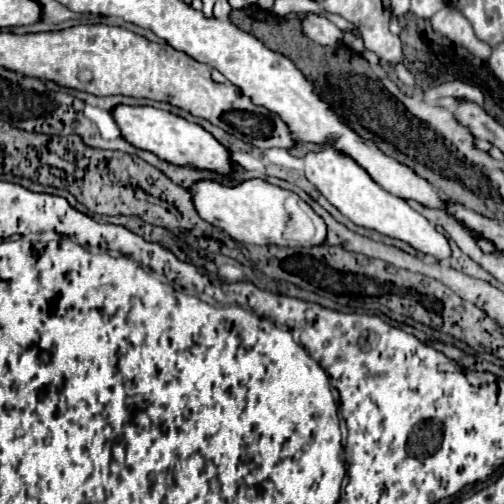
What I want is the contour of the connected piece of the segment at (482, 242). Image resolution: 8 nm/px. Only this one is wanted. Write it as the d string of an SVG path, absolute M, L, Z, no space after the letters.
M470 232L474 238L476 238L476 242L478 242L478 246L482 248L482 252L486 252L486 254L500 254L498 250L496 250L496 246L484 236L484 234L480 234L480 232Z

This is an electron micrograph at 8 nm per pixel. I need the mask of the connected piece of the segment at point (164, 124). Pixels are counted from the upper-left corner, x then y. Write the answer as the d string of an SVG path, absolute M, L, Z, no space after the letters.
M118 104L112 108L112 116L122 130L122 136L136 148L158 154L162 160L172 164L186 164L198 170L214 170L228 174L230 172L230 156L228 150L202 126L188 122L172 112L158 110L154 106L128 106Z

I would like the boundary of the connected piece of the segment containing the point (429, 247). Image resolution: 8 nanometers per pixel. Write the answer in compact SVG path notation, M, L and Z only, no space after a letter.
M322 148L318 152L308 152L306 156L306 178L320 190L320 194L336 206L346 218L350 218L356 226L364 226L376 230L384 236L398 238L408 242L414 250L432 256L436 262L446 262L452 256L452 248L444 234L436 230L432 222L428 222L422 214L412 210L406 200L392 196L384 188L380 188L352 158L340 156L334 148Z

